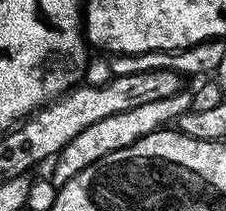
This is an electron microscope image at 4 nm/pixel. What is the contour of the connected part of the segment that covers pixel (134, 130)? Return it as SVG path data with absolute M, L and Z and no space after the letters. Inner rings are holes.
M184 91L170 96L169 99L144 103L143 106L136 107L133 111L121 111L121 115L109 115L109 119L101 119L101 123L93 123L93 127L85 127L85 131L81 131L81 135L77 135L77 139L70 141L54 158L55 166L51 169L49 180L56 187L69 183L69 179L73 179L73 175L85 171L87 165L95 165L97 159L101 159L113 151L121 151L125 147L137 143L137 139L178 122L180 115L190 108L191 93Z

